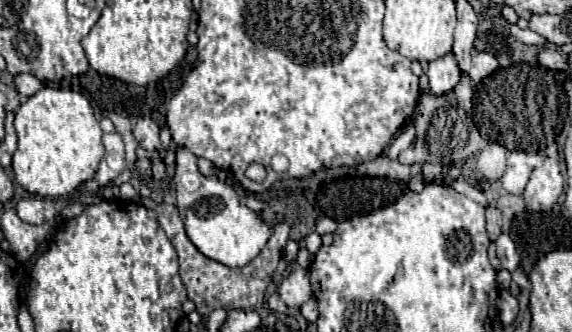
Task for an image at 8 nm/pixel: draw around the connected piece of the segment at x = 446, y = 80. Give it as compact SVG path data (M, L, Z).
M446 54L446 58L438 58L430 62L426 76L430 78L430 88L428 88L430 96L444 96L452 92L462 78L452 54Z

